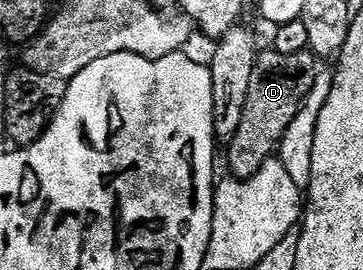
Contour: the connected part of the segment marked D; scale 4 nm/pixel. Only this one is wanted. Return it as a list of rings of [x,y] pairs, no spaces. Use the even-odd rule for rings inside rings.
[[[262,52],[258,56],[251,75],[251,87],[247,91],[247,103],[243,107],[243,119],[239,119],[239,127],[227,145],[230,169],[228,172],[234,178],[255,175],[280,150],[287,127],[291,127],[291,121],[295,119],[295,115],[299,115],[311,87],[315,87],[319,61],[312,52],[295,55],[268,52]]]

